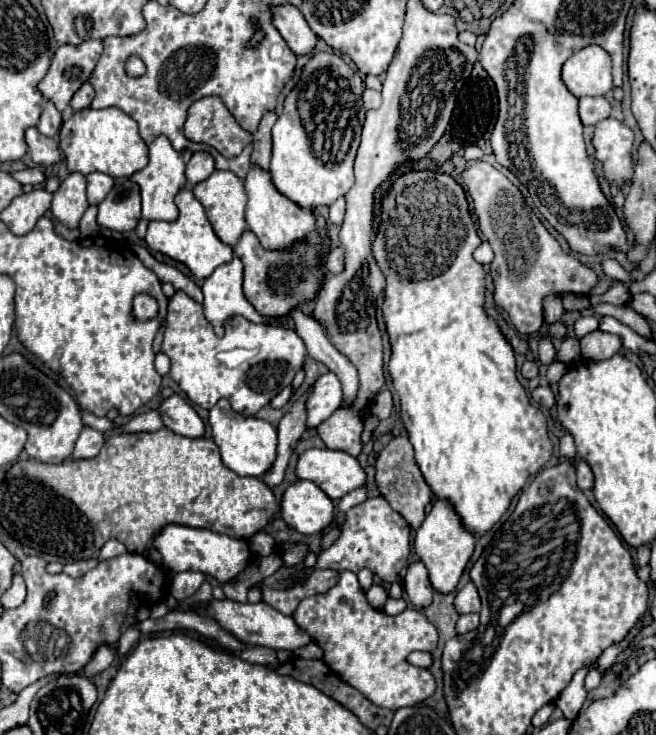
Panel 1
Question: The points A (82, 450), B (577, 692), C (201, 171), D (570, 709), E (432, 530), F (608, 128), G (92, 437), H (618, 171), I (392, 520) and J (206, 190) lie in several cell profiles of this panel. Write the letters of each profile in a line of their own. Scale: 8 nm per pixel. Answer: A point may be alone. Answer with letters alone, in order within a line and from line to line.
A G
B D
C
E
F H
I
J

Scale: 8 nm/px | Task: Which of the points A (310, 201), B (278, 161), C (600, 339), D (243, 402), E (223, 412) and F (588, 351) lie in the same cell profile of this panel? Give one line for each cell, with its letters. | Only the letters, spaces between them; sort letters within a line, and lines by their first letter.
A B
C F
D
E

